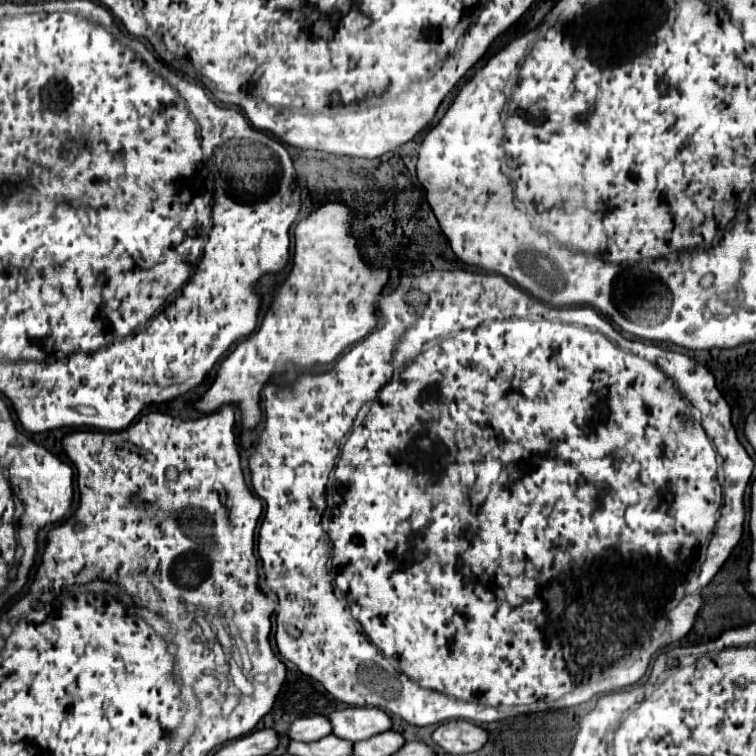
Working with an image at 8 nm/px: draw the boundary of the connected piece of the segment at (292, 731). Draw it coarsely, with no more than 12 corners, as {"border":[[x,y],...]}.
{"border":[[324,716],[298,718],[288,736],[300,742],[314,742],[330,734]]}

